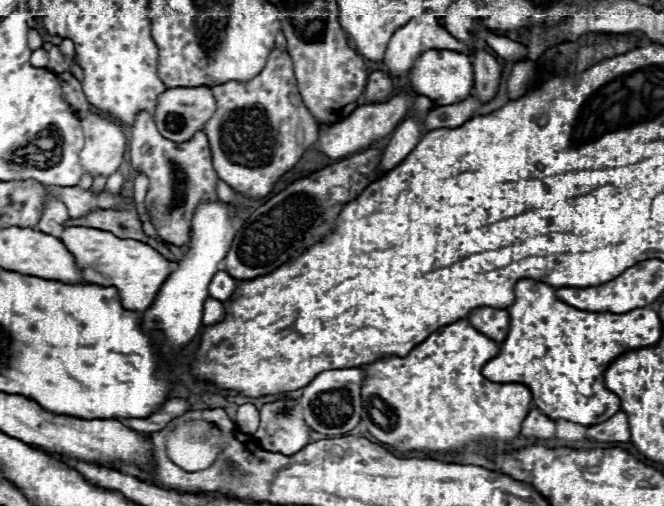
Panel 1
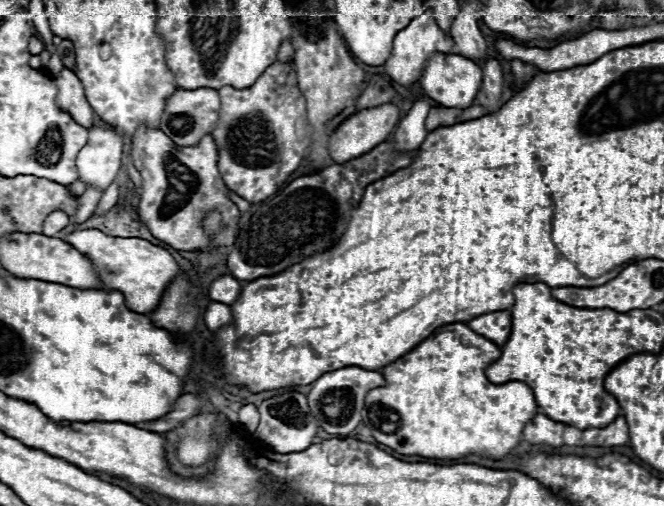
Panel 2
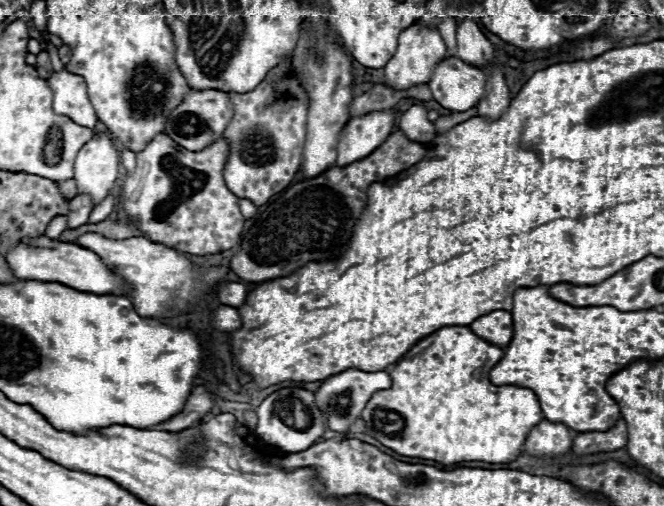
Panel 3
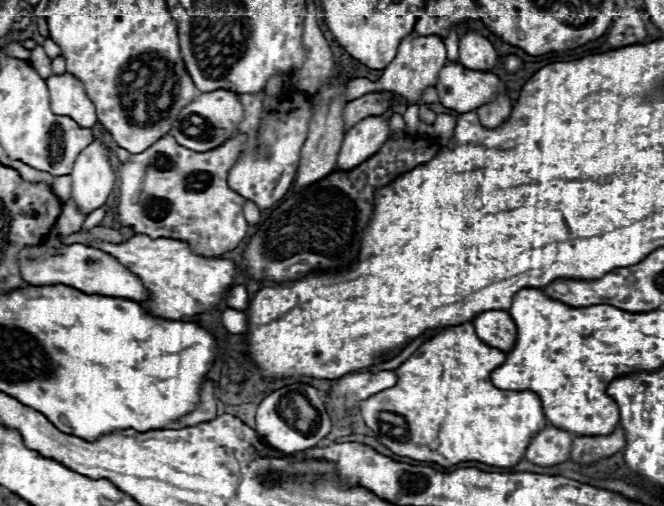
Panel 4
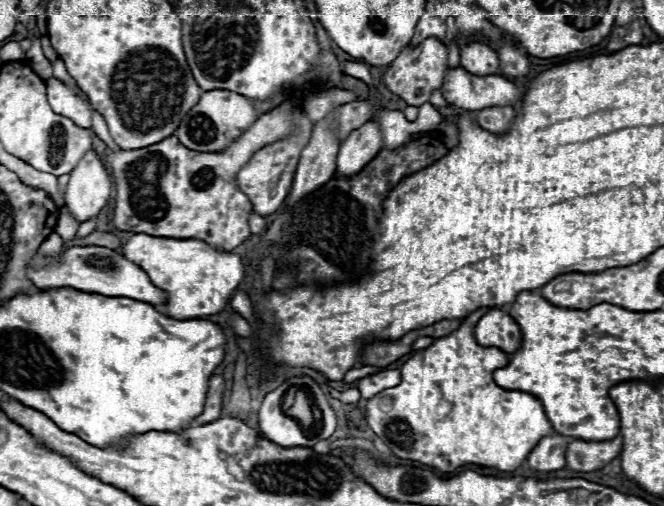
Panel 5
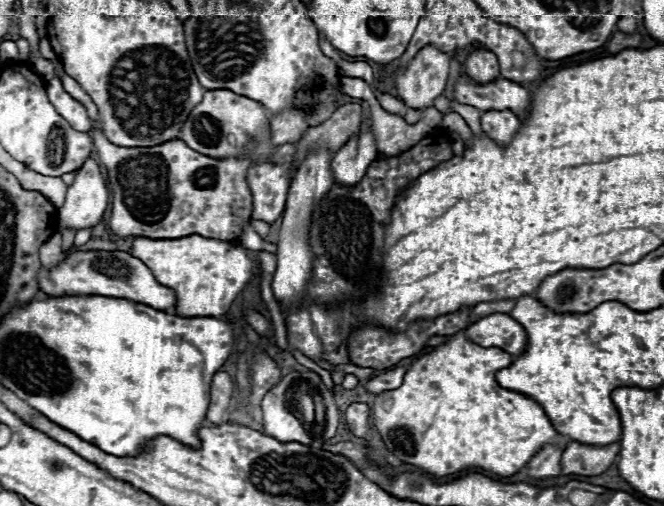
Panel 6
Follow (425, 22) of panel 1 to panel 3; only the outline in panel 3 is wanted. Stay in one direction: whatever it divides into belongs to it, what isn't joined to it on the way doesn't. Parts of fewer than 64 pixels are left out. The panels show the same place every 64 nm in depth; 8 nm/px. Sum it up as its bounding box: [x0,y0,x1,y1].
[384,20,446,90]

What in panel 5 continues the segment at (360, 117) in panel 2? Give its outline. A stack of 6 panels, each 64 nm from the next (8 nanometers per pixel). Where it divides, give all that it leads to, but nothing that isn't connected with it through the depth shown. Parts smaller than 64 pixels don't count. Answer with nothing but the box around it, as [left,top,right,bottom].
[336,122,382,176]

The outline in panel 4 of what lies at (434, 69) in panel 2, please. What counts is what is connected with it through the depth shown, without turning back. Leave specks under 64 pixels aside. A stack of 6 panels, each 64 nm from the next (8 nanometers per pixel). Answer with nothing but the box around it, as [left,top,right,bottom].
[434,62,506,114]

